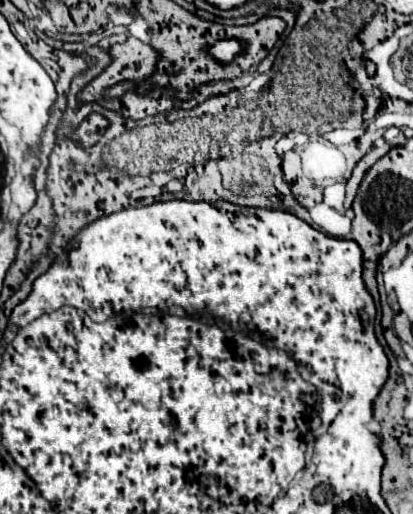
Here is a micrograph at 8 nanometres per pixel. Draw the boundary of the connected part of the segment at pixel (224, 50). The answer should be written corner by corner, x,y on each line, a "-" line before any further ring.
231,38
231,40
221,40
221,42
217,42
211,50
209,50
209,54
213,56
213,58
217,58
221,64
227,64
227,62
231,62
237,54
241,54
243,52
243,44
241,42
237,42
235,38

